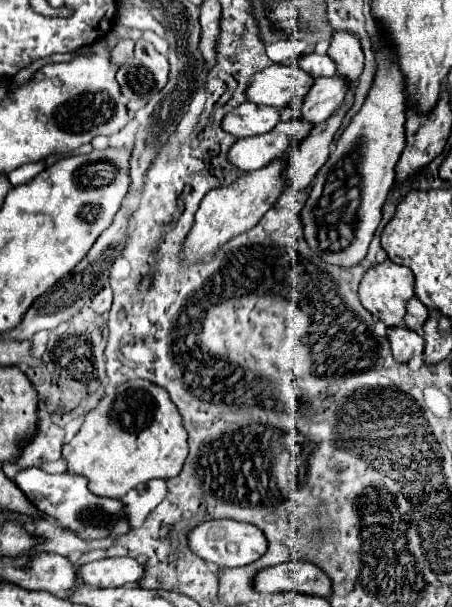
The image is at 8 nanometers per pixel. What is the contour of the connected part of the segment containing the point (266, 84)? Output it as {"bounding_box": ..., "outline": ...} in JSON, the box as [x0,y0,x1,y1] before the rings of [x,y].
{"bounding_box":[247,64,315,108],"outline":[[[273,64],[257,72],[257,78],[253,78],[247,90],[247,100],[253,104],[285,108],[295,100],[303,102],[313,82],[315,78],[301,70],[297,64]]]}

